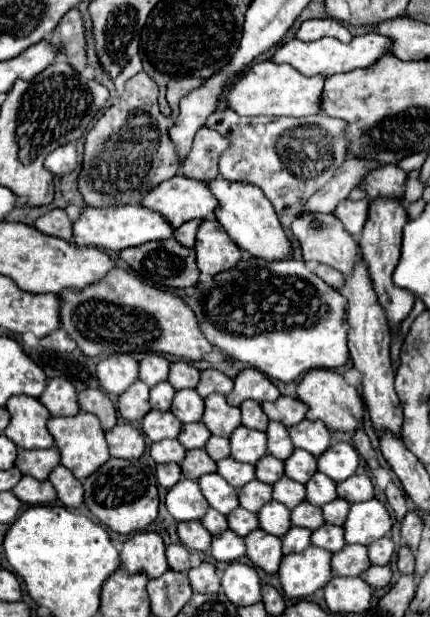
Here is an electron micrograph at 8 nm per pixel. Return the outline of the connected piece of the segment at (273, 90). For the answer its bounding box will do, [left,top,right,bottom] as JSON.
[226,64,324,116]

